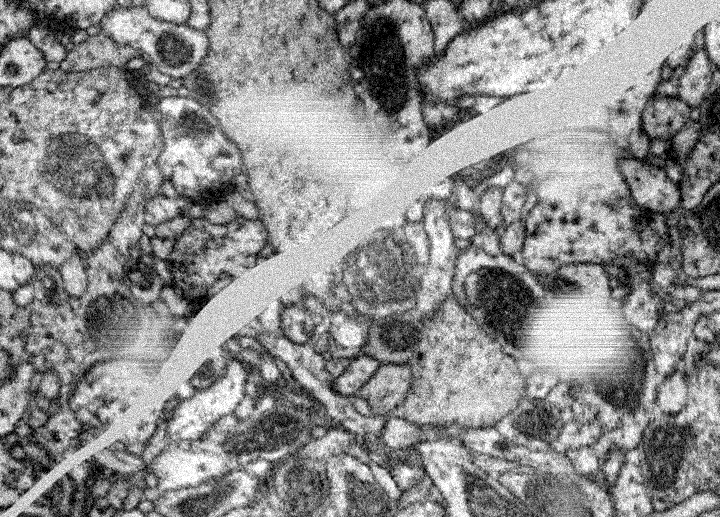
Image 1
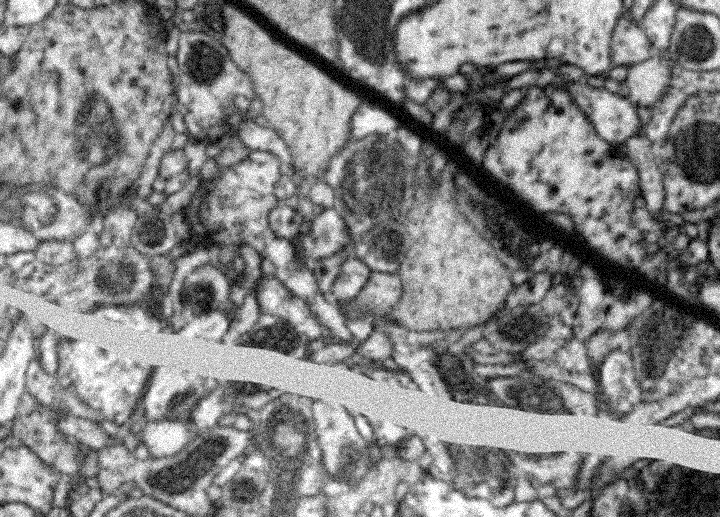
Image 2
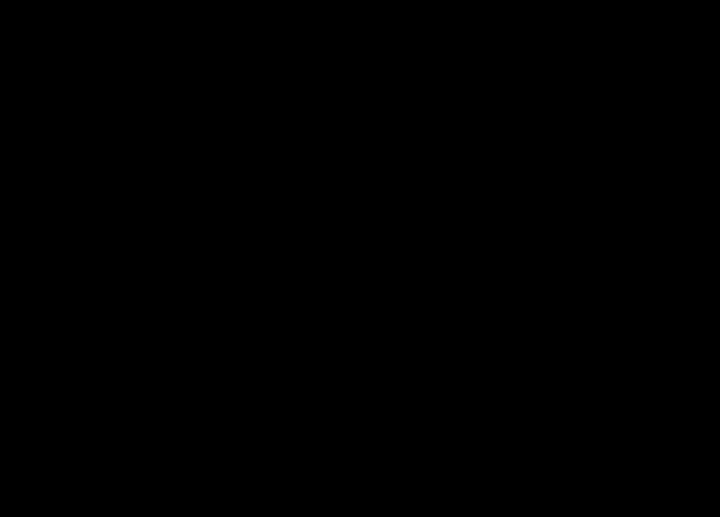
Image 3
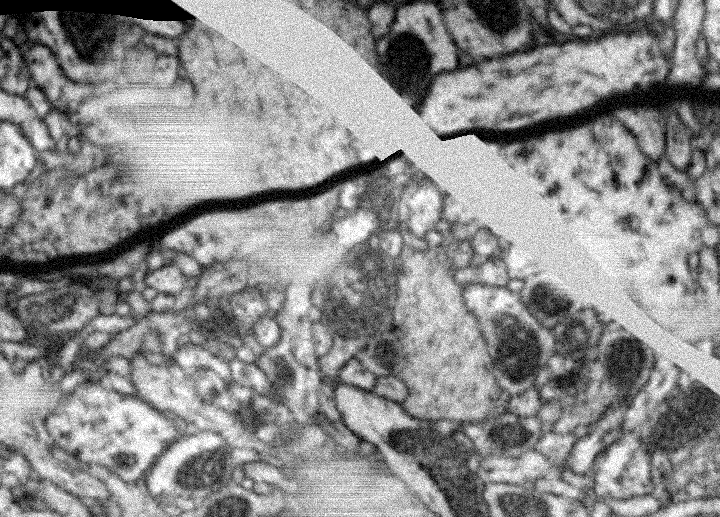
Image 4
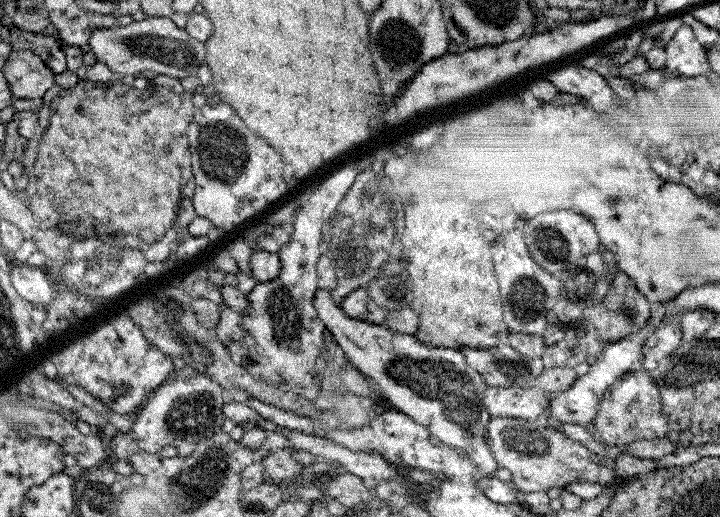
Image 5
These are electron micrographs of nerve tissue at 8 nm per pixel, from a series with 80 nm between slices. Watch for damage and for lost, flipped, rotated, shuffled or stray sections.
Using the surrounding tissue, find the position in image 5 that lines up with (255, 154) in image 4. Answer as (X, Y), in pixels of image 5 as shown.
(280, 89)

